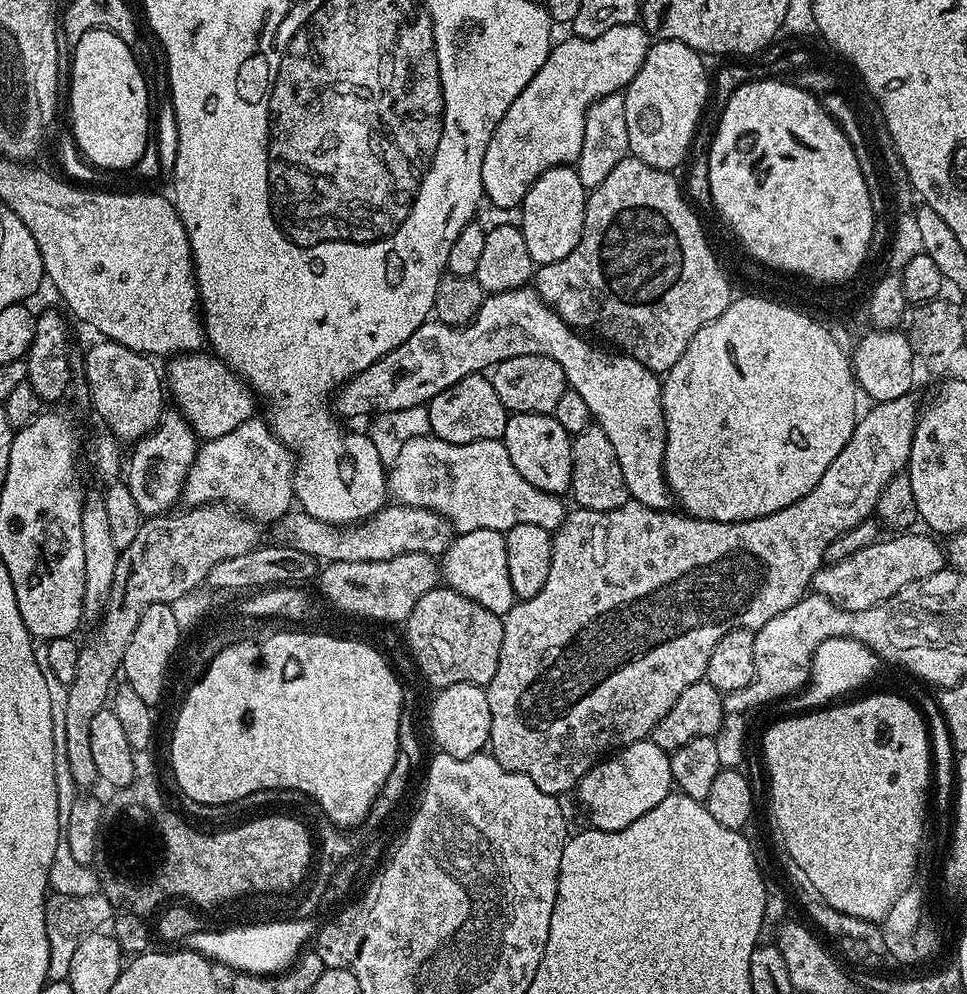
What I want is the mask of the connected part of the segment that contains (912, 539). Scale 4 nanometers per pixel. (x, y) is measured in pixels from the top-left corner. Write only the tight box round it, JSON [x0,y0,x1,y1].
[812,530,946,612]

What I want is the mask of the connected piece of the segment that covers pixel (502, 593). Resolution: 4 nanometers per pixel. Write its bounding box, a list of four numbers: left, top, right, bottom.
[438,530,517,618]

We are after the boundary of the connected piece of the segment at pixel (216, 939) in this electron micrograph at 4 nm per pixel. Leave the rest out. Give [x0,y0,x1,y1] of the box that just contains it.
[184,918,318,975]

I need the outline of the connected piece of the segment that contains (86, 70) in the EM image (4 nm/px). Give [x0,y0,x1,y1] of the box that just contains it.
[68,28,150,169]

